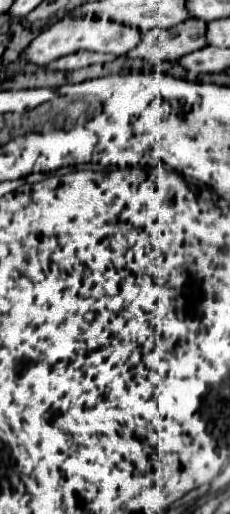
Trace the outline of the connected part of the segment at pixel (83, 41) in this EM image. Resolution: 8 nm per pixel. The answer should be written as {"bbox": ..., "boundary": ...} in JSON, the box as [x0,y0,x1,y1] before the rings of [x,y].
{"bbox":[24,18,142,64],"boundary":[[[68,18],[56,22],[52,28],[44,30],[38,38],[32,40],[28,50],[24,52],[24,58],[34,64],[50,64],[52,60],[78,52],[78,50],[92,50],[92,52],[110,52],[116,56],[128,54],[128,50],[136,48],[140,44],[142,32],[132,26],[122,26],[120,22],[108,22],[104,18]]]}

